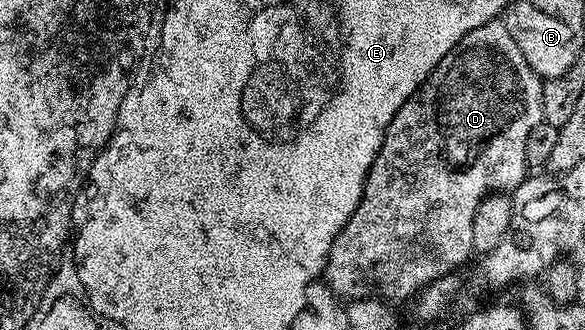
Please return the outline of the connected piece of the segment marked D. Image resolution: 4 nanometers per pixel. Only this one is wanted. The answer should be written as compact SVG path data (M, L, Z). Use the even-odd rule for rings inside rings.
M498 19L483 23L483 27L475 27L475 31L471 31L467 35L463 35L463 39L459 39L457 46L429 72L429 78L409 96L407 103L403 103L403 107L399 107L395 119L391 119L391 123L385 129L385 138L381 144L381 150L375 155L375 163L371 163L371 171L365 180L359 207L355 207L355 211L347 219L343 231L339 231L339 235L334 239L325 264L323 280L336 297L349 301L388 299L390 302L397 301L400 297L410 296L409 298L412 298L431 283L435 283L440 277L456 274L458 272L456 269L468 257L474 256L471 226L475 219L475 211L479 211L479 205L483 203L483 199L491 193L512 191L526 179L527 170L523 150L527 144L527 134L531 132L531 127L535 127L535 123L542 121L542 84L542 78L538 77L531 67L531 63L527 63L527 59L523 59L523 51L519 51L515 39L511 39L511 31L507 31L504 20Z

